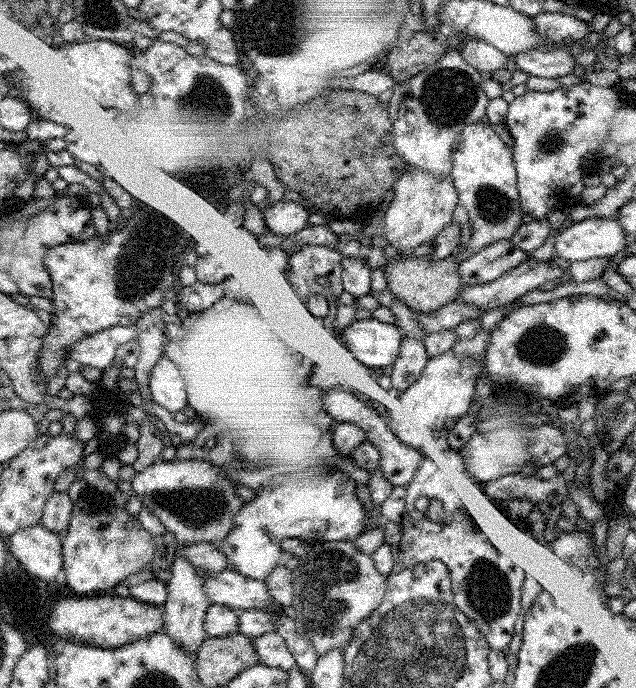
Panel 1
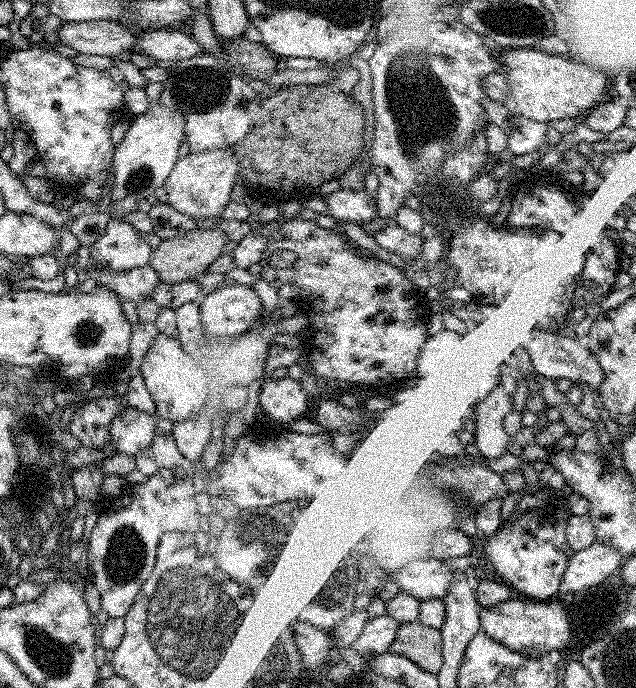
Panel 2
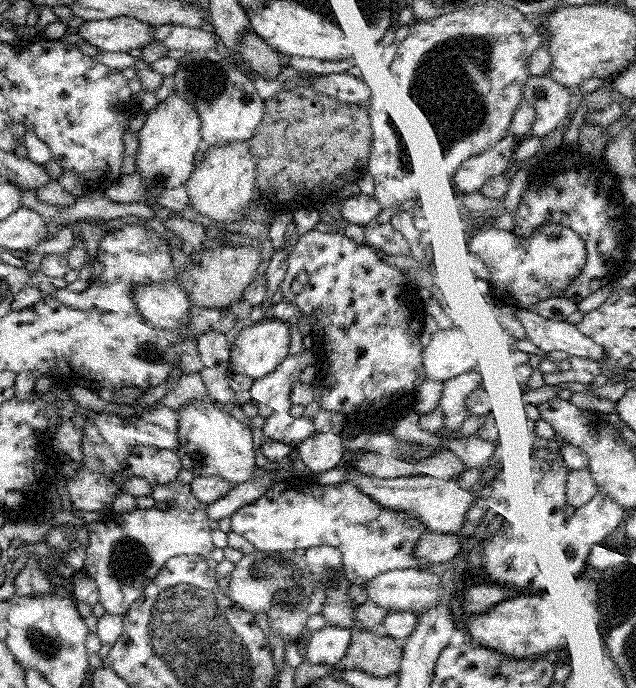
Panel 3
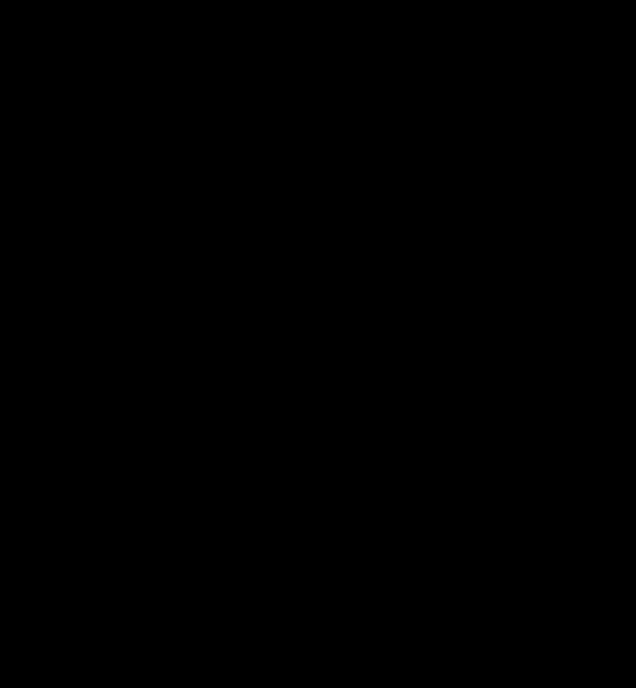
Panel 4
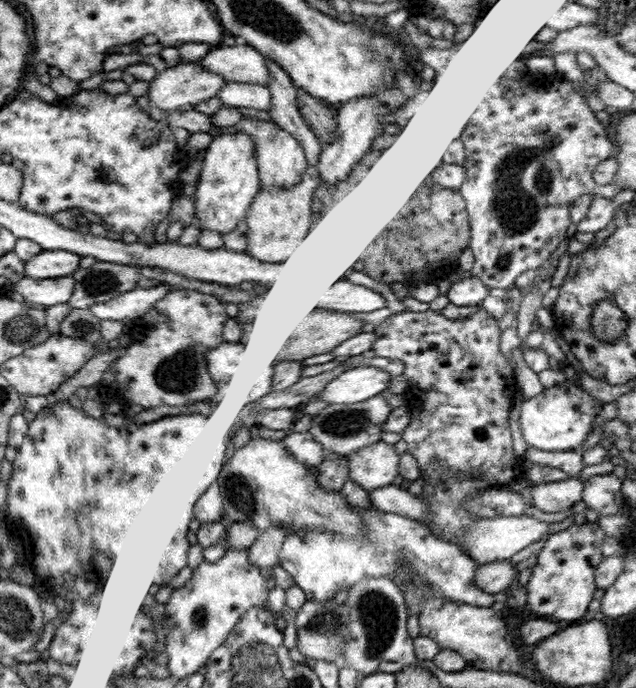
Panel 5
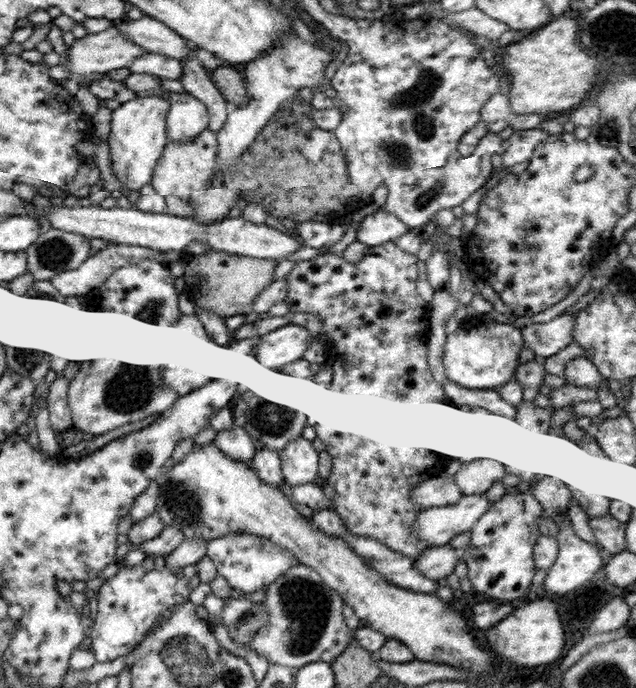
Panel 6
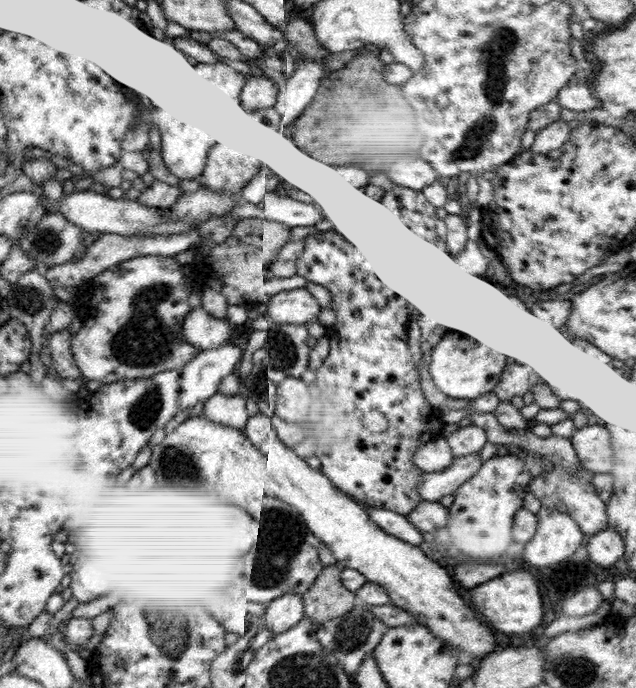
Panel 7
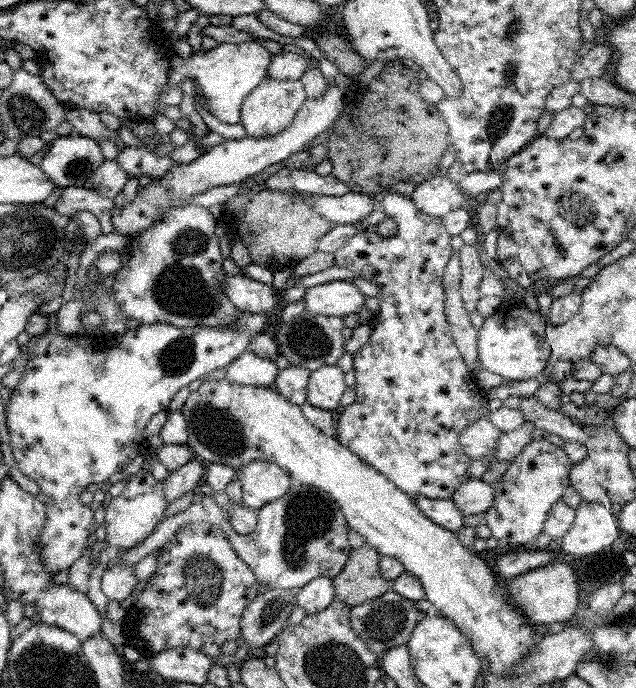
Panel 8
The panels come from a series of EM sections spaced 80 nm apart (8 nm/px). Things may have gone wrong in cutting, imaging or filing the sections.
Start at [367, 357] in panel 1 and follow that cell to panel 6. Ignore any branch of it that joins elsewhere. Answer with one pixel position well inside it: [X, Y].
[283, 346]

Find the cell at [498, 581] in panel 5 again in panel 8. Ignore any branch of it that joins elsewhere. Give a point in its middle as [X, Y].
[474, 496]

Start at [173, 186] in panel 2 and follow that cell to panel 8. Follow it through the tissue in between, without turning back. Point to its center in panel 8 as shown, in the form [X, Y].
[270, 109]

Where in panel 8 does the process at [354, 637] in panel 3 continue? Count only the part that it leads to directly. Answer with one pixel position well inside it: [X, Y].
[360, 581]

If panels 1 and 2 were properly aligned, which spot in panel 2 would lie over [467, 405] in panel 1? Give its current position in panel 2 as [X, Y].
[141, 380]

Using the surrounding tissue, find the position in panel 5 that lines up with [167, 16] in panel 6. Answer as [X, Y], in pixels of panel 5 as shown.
[264, 44]

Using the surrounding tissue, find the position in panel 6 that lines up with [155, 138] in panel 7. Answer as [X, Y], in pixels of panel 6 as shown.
[107, 144]

